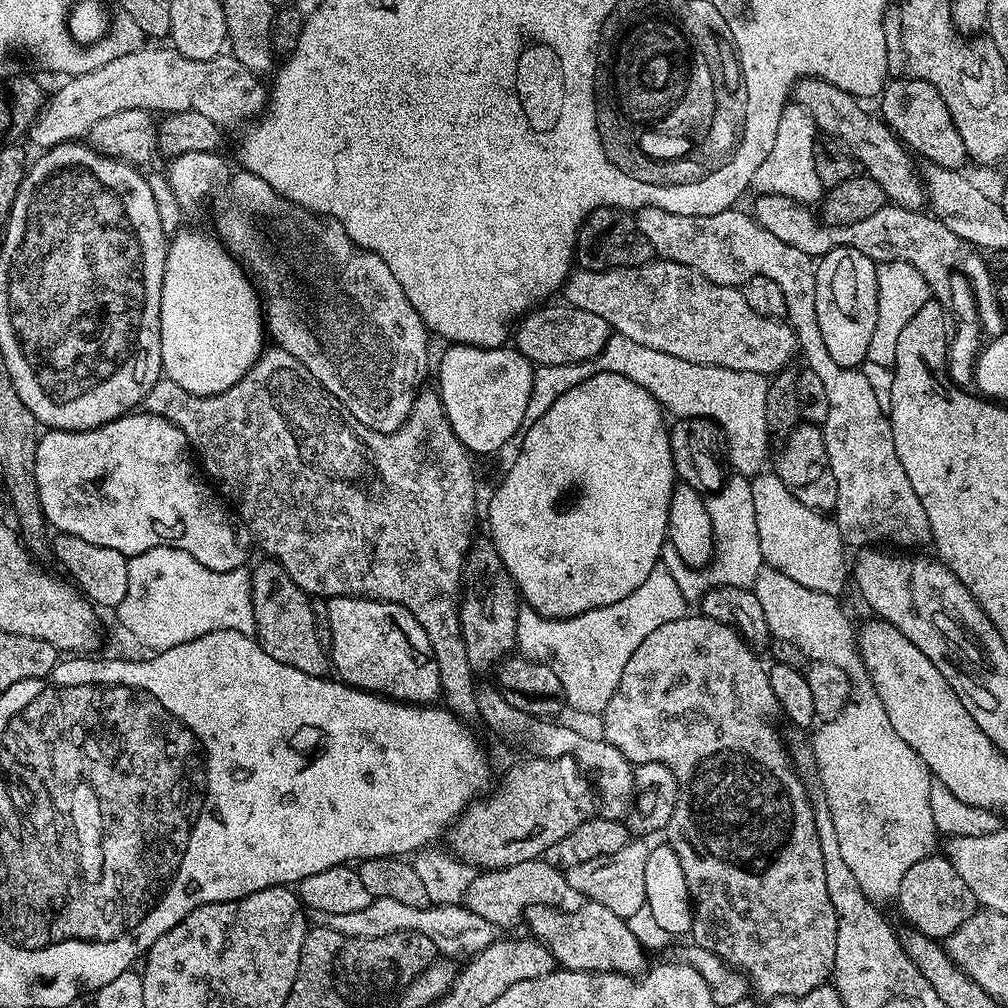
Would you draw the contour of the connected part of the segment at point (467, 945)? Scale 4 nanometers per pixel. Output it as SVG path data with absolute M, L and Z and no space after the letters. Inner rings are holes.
M374 898L370 906L362 910L353 910L350 914L322 914L312 912L310 916L313 925L329 928L346 938L386 938L386 934L399 932L417 932L426 934L430 942L434 942L437 953L444 958L471 958L477 952L486 950L498 938L498 930L486 918L478 918L470 909L459 903L433 903L427 908L405 906L394 898Z

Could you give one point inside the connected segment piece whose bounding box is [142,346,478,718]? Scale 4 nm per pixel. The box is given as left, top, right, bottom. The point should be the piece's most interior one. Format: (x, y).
(346, 510)

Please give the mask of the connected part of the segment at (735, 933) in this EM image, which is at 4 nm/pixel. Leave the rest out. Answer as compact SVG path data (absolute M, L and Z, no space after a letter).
M689 614L678 618L678 622L666 622L666 626L658 626L658 630L649 634L642 641L642 646L630 654L630 662L626 662L626 670L622 670L622 682L618 682L618 690L614 690L614 698L610 698L602 714L602 736L610 742L610 746L622 750L633 766L662 762L674 774L680 793L674 814L670 814L666 843L674 850L674 854L678 854L678 862L682 862L682 874L686 874L693 910L691 943L697 948L718 954L736 971L743 972L757 997L773 1000L779 996L805 996L810 994L810 990L831 981L834 950L838 946L838 918L834 914L834 902L830 902L830 894L826 894L826 866L822 862L822 846L818 842L812 798L809 789L804 789L799 774L792 769L779 734L768 721L772 715L777 715L778 709L774 690L770 690L768 668L756 656L759 656L757 649L749 646L730 626L703 614Z

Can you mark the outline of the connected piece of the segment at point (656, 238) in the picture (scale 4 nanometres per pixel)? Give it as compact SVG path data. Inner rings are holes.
M731 207L718 214L691 216L642 208L635 217L638 230L642 230L659 259L690 266L690 270L698 270L698 274L719 284L743 286L755 276L774 278L782 294L786 294L786 320L798 337L799 355L808 363L805 364L807 371L818 374L826 389L826 402L830 402L830 414L826 414L822 431L830 470L834 470L834 482L838 486L834 521L845 545L855 550L869 546L920 550L923 544L931 545L930 518L926 518L926 510L922 510L922 502L918 494L914 494L914 486L910 486L902 462L898 462L889 413L878 406L878 394L874 394L863 370L838 366L826 350L826 341L818 327L818 310L814 306L816 264L813 257L774 238L774 234L747 211L736 211Z

